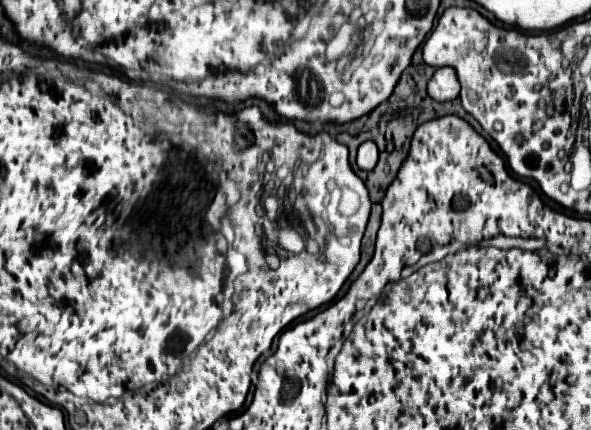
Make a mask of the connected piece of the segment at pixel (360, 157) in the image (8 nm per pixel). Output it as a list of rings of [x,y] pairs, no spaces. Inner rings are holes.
[[[367,140],[359,146],[359,152],[357,152],[357,166],[361,170],[373,170],[375,164],[377,164],[377,158],[379,158],[379,152],[377,152],[377,146],[375,142]]]

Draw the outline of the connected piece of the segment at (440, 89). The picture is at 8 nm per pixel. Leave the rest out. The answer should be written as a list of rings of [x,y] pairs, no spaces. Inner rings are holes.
[[[439,68],[429,80],[429,96],[437,102],[451,102],[459,96],[459,82],[453,68]]]

